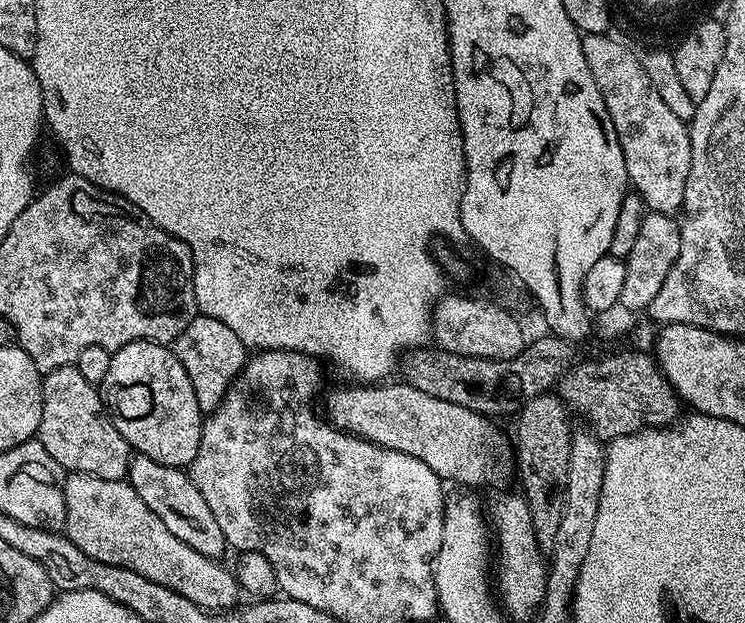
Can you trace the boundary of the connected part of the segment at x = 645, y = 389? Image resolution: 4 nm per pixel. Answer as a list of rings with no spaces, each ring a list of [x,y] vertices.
[[[616,352],[601,360],[582,360],[573,363],[572,369],[560,377],[558,395],[575,415],[577,412],[584,416],[589,424],[585,425],[601,441],[611,442],[644,428],[666,428],[677,423],[682,401],[662,374],[655,355]]]

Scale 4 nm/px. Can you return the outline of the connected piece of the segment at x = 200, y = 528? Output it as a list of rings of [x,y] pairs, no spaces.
[[[136,454],[128,463],[126,479],[138,498],[142,498],[142,502],[146,502],[146,506],[150,506],[150,510],[154,510],[162,522],[166,522],[166,530],[170,530],[174,538],[182,538],[186,546],[198,550],[198,554],[206,554],[212,560],[223,557],[226,545],[222,529],[218,527],[210,506],[206,506],[206,498],[198,494],[198,486],[194,486],[191,475],[185,469],[162,466],[162,462],[154,462],[154,458]]]

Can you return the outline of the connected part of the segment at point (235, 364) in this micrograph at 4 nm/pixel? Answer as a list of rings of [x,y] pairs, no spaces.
[[[197,314],[188,323],[186,330],[178,334],[174,351],[178,362],[182,362],[182,370],[186,370],[186,378],[190,378],[190,386],[194,386],[194,398],[198,398],[201,413],[215,412],[228,393],[228,387],[244,369],[246,349],[242,338],[238,338],[238,334],[234,334],[226,322]]]

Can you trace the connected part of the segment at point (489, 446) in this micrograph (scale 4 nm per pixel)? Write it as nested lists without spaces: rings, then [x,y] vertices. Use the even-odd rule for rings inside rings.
[[[384,382],[379,386],[352,386],[356,388],[336,388],[324,400],[324,412],[329,424],[348,432],[352,436],[360,436],[390,450],[398,450],[402,454],[410,454],[414,458],[424,460],[434,474],[440,476],[441,481],[457,480],[460,484],[486,484],[493,476],[500,480],[507,474],[504,460],[496,456],[496,448],[504,440],[500,432],[491,424],[493,422],[487,415],[472,412],[462,406],[452,405],[442,401],[425,391],[416,390],[414,386],[398,382]]]

